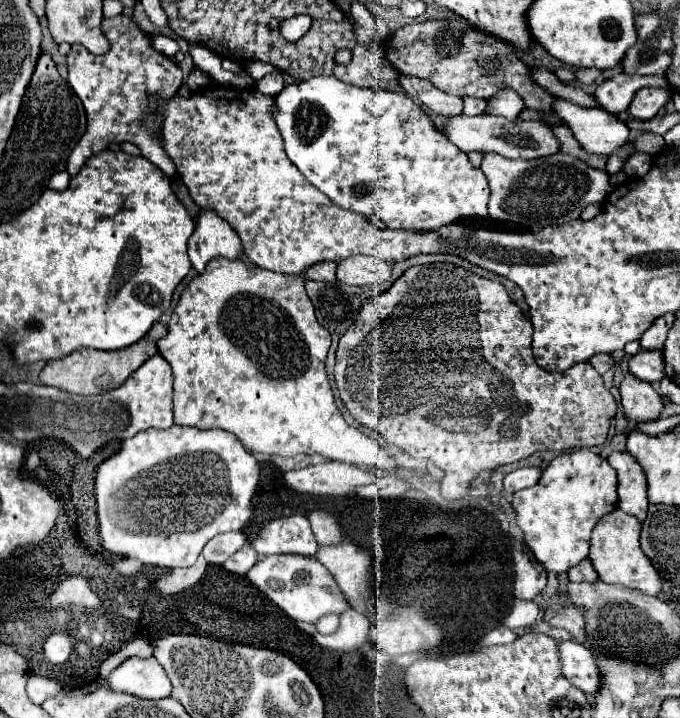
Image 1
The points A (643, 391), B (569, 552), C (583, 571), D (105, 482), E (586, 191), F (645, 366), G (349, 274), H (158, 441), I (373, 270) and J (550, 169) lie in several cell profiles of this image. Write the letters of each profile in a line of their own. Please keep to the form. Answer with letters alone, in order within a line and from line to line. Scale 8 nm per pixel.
A
B
C
D H
E J
F
G I

